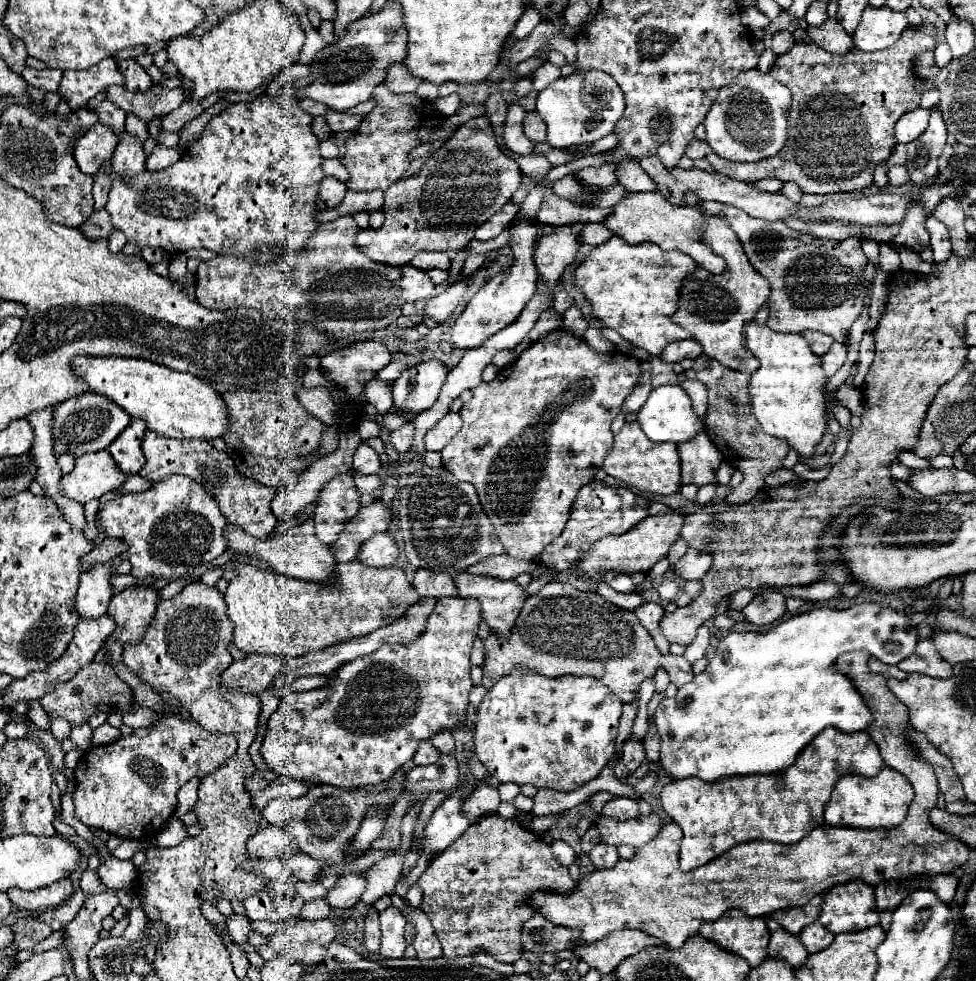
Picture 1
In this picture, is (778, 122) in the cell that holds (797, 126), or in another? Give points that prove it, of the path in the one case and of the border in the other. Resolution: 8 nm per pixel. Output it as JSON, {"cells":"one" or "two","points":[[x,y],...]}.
{"cells":"two","points":[[765,160],[780,154],[788,139],[788,114],[792,105],[792,91],[788,86],[780,83]]}

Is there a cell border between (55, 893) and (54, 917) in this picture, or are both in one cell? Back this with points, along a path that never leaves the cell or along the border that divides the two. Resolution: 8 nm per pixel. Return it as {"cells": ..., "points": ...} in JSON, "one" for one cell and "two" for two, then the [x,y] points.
{"cells":"two","points":[[36,914],[45,912],[48,908],[55,908],[61,906],[73,894]]}

